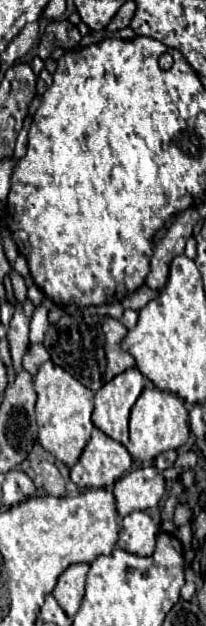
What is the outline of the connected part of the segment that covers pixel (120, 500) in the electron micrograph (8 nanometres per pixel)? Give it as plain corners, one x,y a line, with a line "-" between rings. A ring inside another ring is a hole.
141,468
125,474
113,486
113,496
117,502
117,516
123,518
133,510
155,508
165,492
165,482
161,472
151,468

